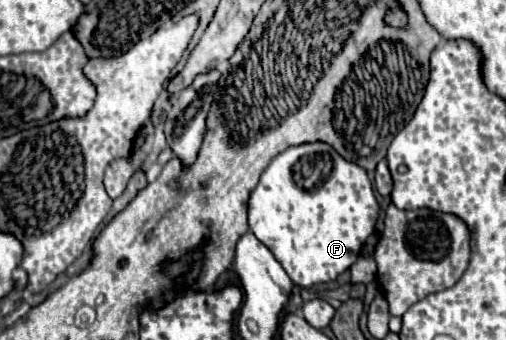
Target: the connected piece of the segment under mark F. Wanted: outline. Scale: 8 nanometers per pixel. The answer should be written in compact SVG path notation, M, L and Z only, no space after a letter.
M322 142L292 146L282 154L278 154L260 176L260 182L252 190L248 200L250 232L264 246L268 246L272 254L276 254L290 280L304 288L332 282L342 272L346 272L358 260L366 238L374 232L378 214L380 214L380 206L374 196L372 182L366 170L340 158L340 154L336 154L332 146Z

